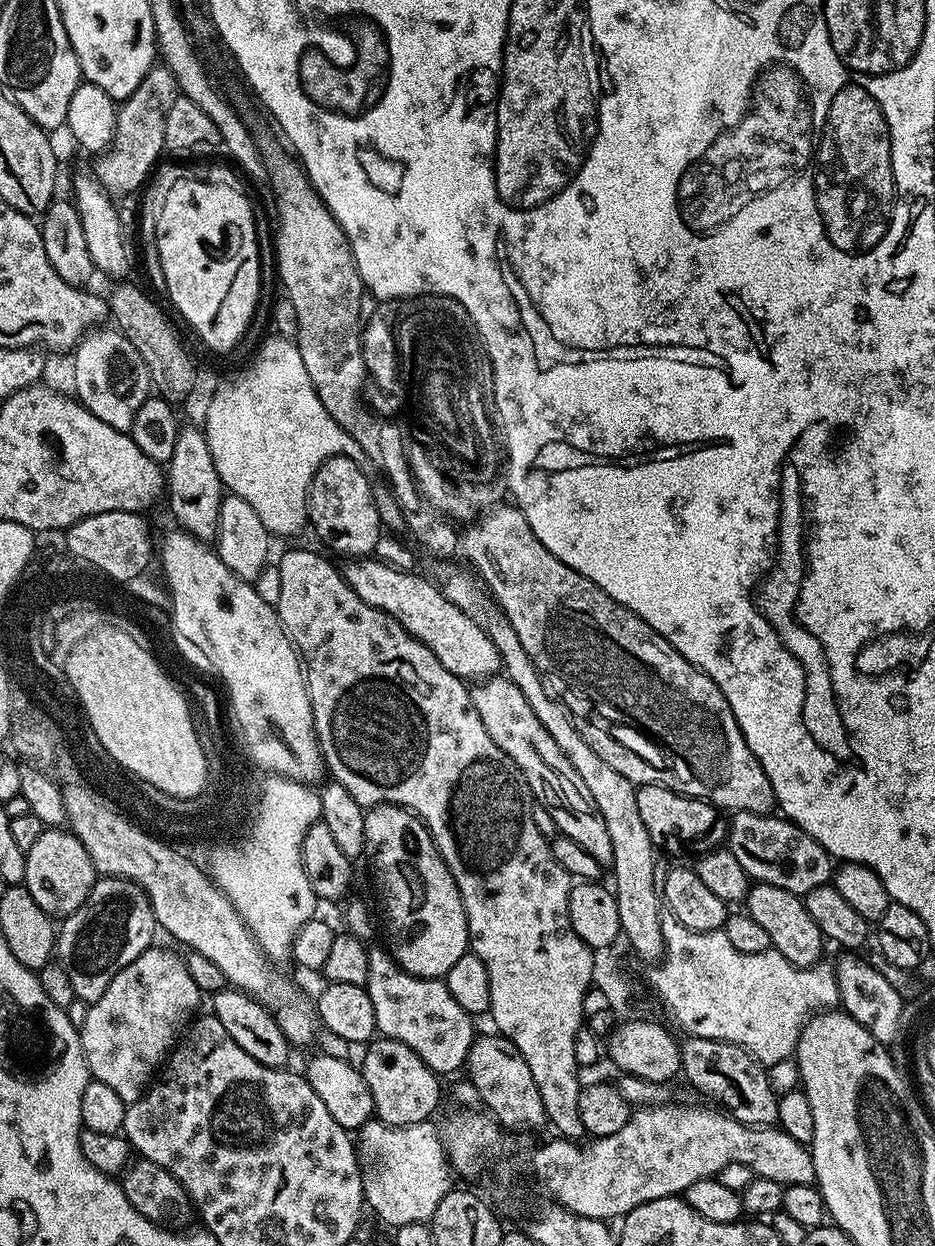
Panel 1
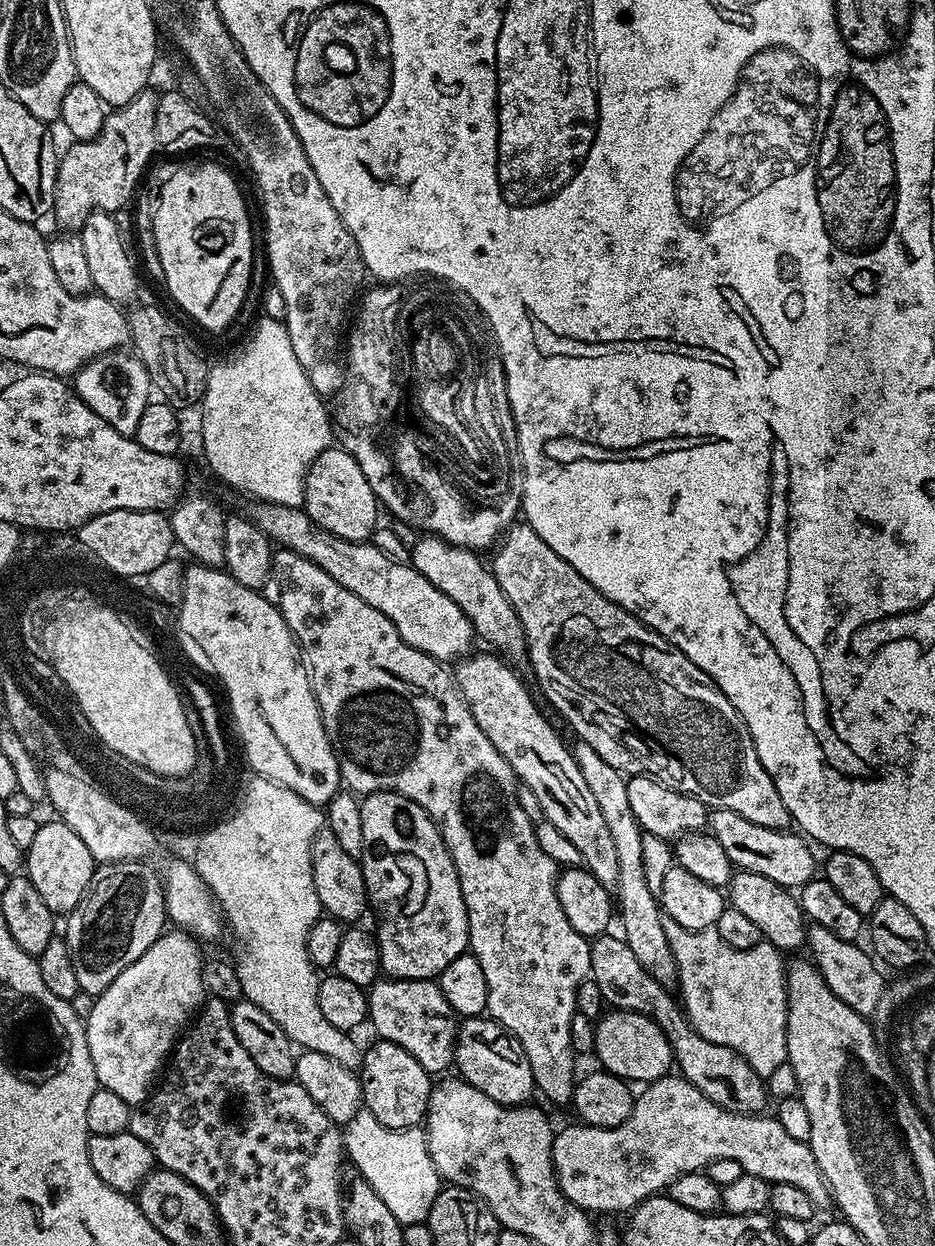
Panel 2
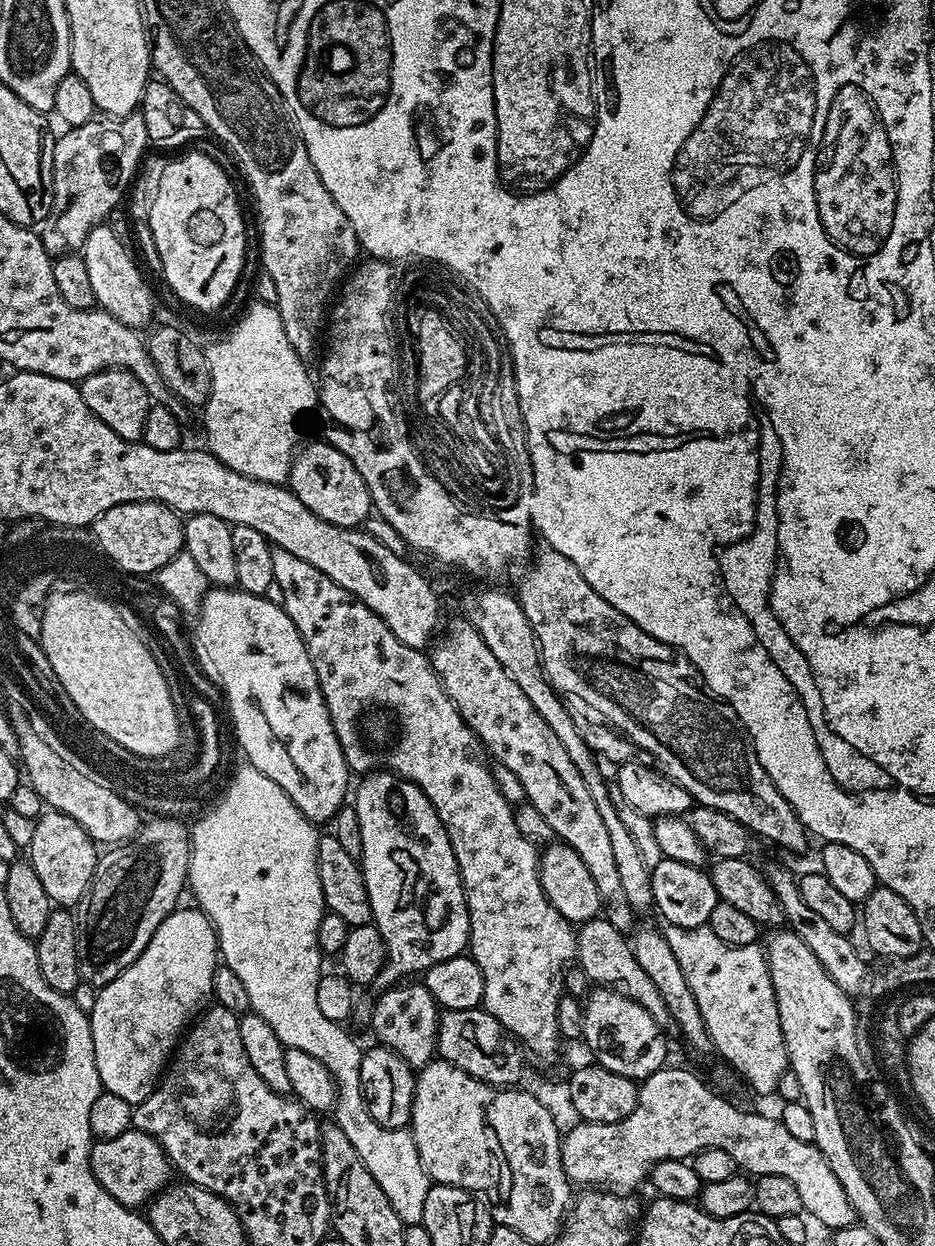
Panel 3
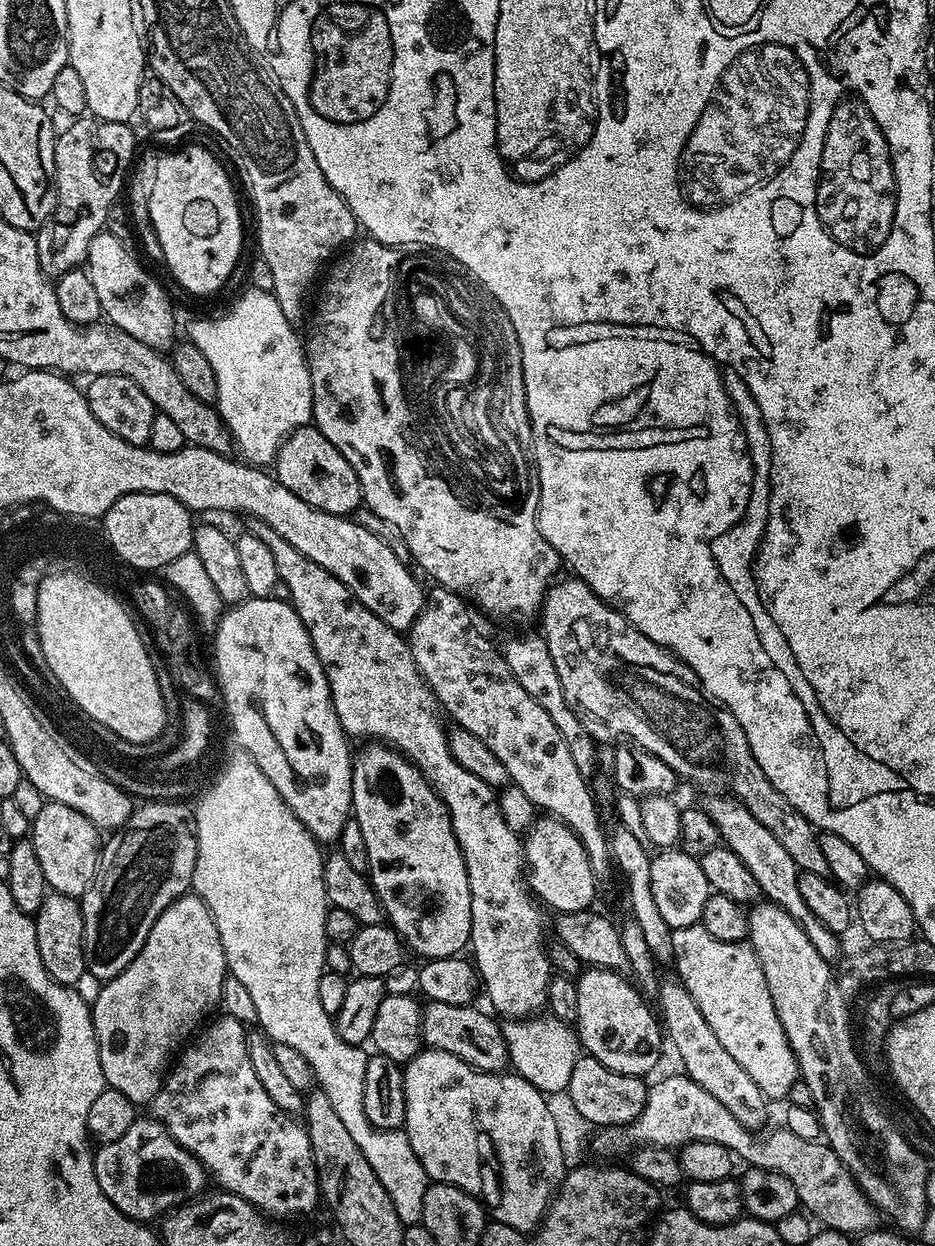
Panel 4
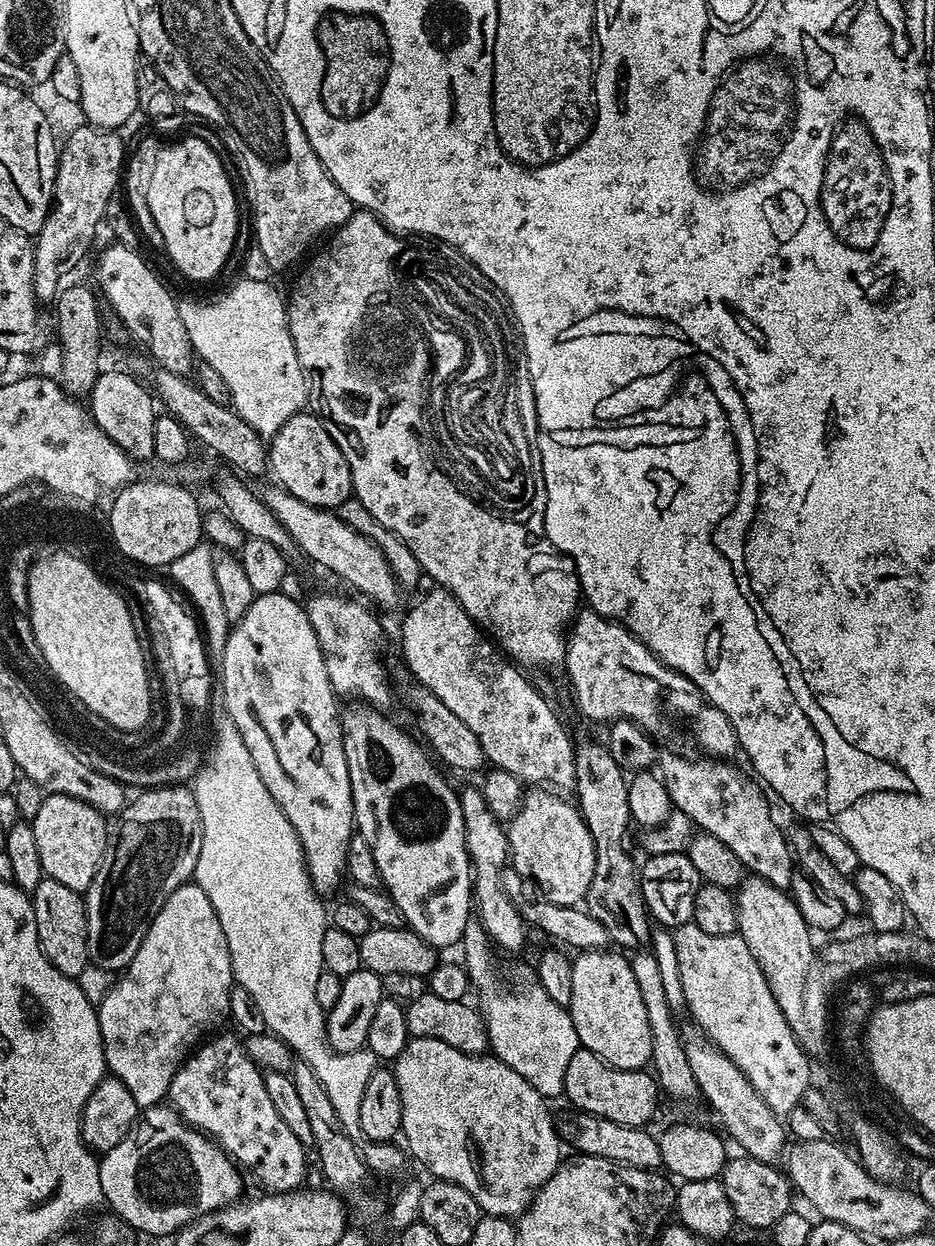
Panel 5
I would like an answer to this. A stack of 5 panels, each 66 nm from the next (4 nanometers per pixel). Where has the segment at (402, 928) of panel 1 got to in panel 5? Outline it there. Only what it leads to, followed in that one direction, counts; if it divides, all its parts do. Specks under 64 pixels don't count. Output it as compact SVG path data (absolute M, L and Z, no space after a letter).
M352 702L343 709L340 728L344 732L346 766L350 770L355 827L368 839L383 891L398 906L404 923L437 950L463 941L466 922L474 910L472 862L464 837L464 819L457 789L448 785L445 773L419 739L403 732L381 709L363 702Z

